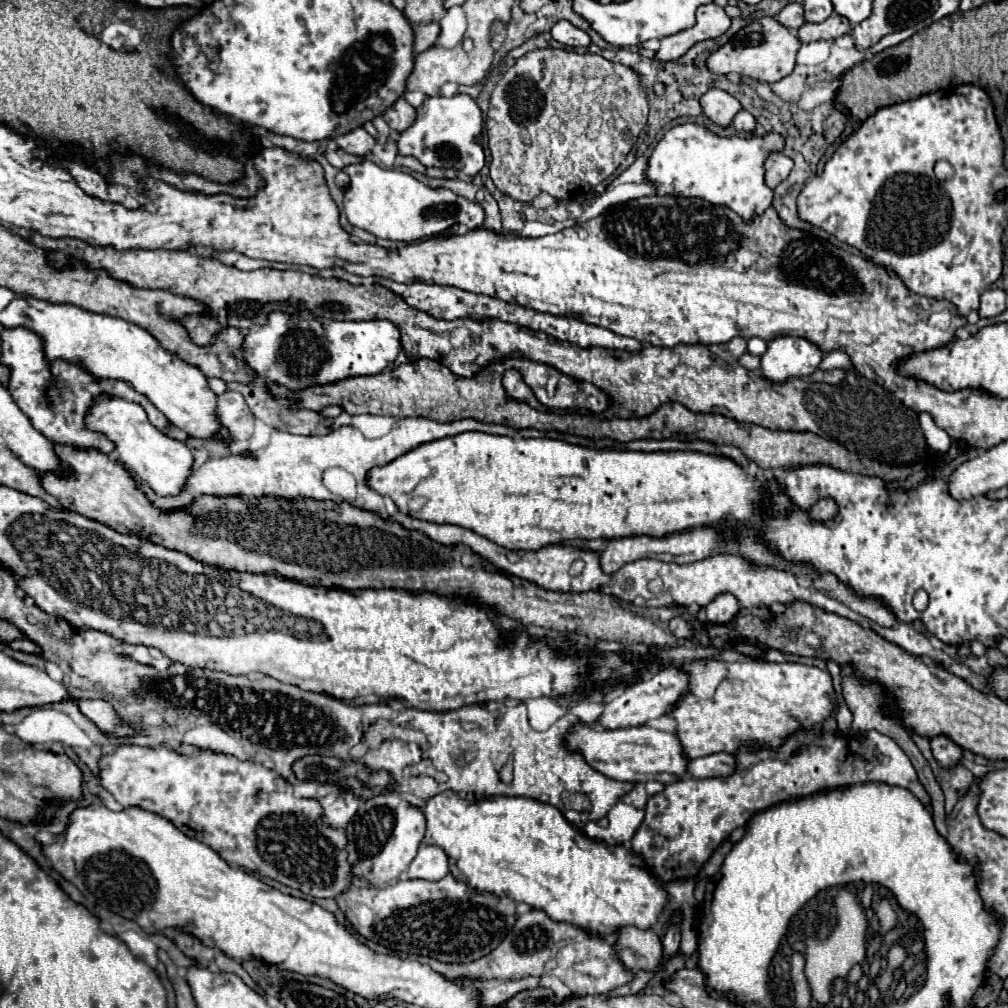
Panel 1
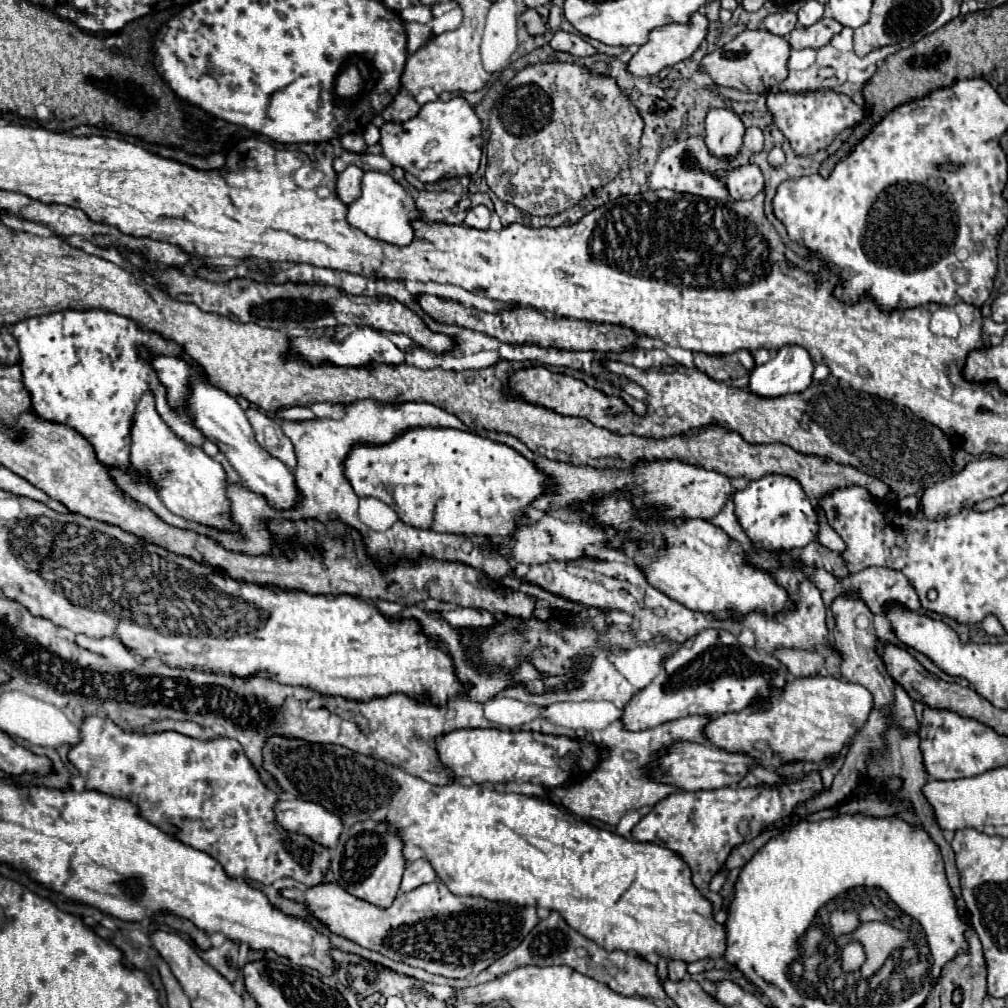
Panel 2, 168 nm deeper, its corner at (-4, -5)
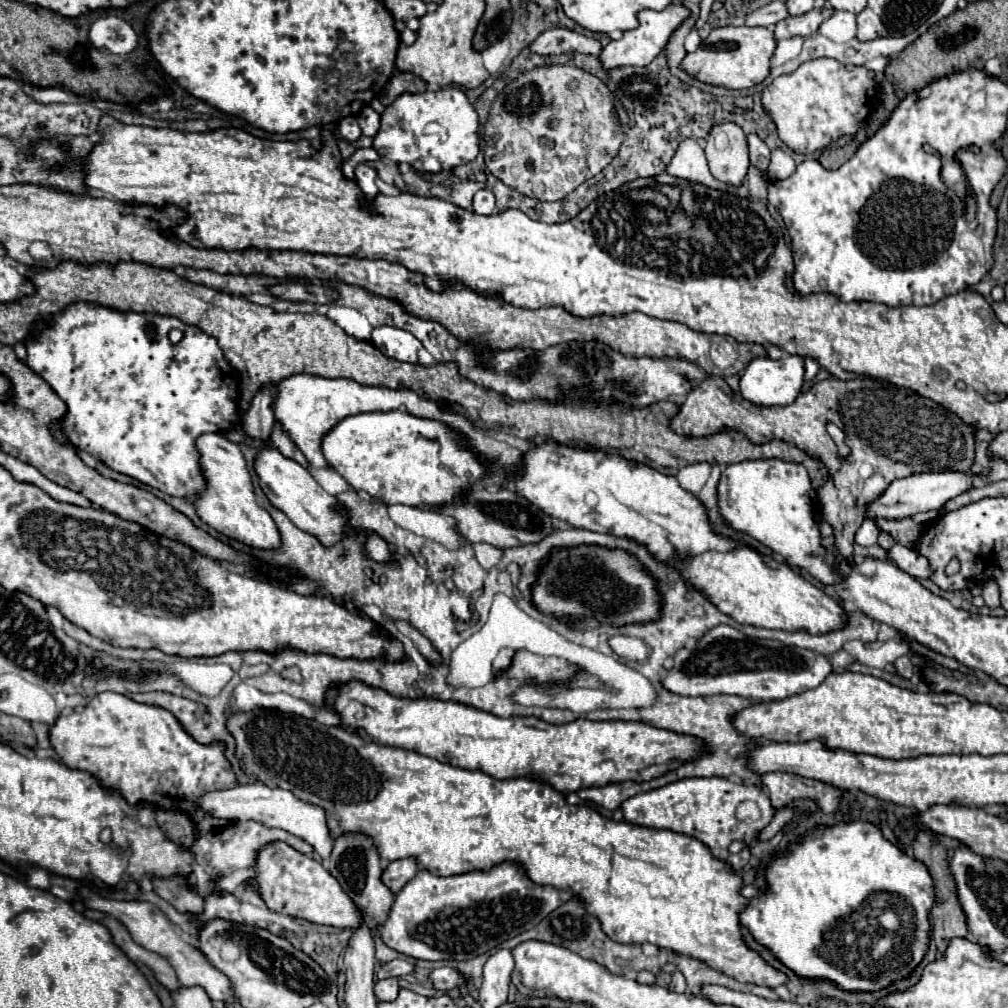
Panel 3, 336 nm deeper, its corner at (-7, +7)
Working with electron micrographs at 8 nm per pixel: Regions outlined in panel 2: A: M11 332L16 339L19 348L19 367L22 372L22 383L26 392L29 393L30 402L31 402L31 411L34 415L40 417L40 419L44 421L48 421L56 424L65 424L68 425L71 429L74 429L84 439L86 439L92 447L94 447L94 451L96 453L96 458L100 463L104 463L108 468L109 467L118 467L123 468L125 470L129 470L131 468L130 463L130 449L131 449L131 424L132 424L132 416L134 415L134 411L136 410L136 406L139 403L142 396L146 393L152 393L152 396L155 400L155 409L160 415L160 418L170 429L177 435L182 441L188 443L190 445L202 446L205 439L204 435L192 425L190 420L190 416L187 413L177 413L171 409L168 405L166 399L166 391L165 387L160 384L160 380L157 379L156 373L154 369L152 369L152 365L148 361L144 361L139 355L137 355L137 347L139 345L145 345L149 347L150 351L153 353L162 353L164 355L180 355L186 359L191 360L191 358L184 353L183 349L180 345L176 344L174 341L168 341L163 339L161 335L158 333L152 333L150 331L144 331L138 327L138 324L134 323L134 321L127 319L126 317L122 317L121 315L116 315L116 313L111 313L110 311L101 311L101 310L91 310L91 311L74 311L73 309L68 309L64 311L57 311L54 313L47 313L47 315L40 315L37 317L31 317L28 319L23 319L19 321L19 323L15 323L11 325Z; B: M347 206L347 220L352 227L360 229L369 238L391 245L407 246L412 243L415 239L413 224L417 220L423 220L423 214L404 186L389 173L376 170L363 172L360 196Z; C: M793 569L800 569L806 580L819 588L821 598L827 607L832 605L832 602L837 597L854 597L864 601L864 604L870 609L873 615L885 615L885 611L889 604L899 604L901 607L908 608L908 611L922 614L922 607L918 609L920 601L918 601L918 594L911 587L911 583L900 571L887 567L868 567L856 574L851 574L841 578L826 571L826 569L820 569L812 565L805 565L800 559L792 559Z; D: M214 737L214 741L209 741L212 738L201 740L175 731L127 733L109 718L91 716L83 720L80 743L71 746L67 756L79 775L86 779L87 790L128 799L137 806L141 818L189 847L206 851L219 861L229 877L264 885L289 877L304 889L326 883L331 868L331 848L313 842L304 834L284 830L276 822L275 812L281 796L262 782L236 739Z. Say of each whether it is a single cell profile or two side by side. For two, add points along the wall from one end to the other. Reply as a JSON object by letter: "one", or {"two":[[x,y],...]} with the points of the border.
{"A":"one","B":"one","C":"one","D":"one"}

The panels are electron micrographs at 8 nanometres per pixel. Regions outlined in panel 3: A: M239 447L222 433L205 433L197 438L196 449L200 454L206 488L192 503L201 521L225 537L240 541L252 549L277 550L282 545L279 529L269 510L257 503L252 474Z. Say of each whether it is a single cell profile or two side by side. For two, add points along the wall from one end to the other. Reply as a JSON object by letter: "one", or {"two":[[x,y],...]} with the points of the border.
{"A":"one"}

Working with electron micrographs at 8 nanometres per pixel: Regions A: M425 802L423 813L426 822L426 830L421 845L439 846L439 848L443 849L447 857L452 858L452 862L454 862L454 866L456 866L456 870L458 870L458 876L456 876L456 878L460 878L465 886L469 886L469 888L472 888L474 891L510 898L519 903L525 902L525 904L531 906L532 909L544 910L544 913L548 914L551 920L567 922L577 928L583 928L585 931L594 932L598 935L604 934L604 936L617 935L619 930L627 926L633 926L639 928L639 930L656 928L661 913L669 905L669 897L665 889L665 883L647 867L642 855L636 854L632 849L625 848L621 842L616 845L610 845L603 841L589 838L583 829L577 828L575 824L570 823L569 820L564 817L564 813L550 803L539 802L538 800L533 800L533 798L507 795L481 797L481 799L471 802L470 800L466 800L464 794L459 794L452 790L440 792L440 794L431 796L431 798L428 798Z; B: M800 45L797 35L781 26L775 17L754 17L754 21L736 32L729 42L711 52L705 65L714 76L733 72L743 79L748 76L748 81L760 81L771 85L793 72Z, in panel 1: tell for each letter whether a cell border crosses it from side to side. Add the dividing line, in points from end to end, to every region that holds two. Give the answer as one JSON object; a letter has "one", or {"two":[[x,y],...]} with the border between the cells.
{"A":"one","B":"one"}

